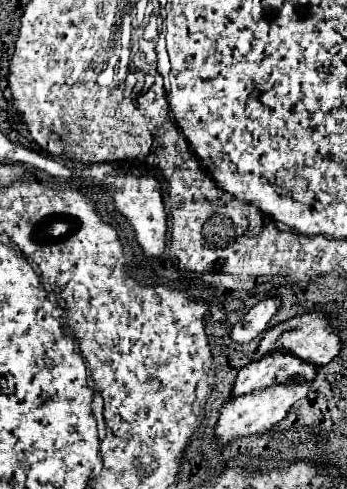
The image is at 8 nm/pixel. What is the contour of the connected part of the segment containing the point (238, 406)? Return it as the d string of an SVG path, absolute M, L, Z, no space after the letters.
M293 378L289 384L275 384L263 390L253 390L251 394L243 394L243 396L235 396L233 400L229 400L223 410L221 410L221 418L215 426L215 436L219 438L219 442L229 442L237 436L245 436L245 434L261 434L267 432L273 424L281 422L289 408L305 398L309 394L309 382L305 378Z

